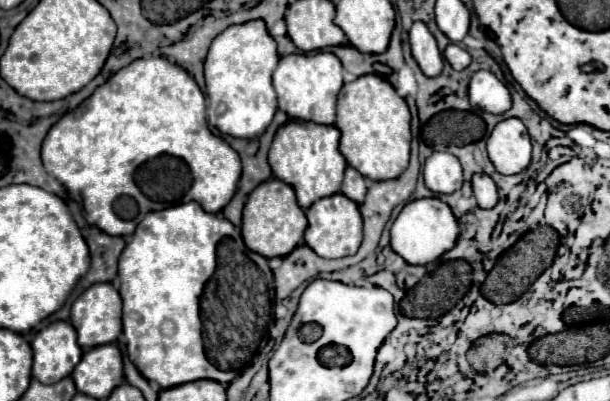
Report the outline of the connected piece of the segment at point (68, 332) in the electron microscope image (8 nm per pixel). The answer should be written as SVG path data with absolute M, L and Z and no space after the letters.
M53 321L41 329L31 341L33 377L45 385L67 377L81 361L75 327L69 321Z

